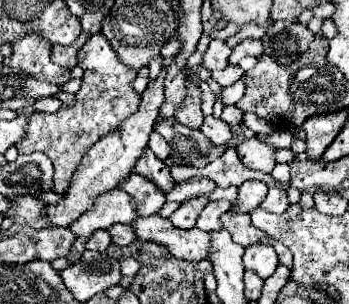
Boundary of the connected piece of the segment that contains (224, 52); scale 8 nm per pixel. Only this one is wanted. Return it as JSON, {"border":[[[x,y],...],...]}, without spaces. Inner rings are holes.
{"border":[[[211,40],[205,54],[203,54],[203,68],[207,68],[209,72],[211,70],[223,70],[227,66],[227,58],[231,54],[231,48],[221,42],[221,40]]]}

